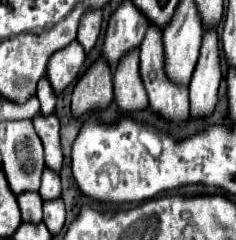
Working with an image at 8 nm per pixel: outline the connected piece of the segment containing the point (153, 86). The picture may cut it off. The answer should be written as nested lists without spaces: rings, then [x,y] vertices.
[[[148,27],[140,45],[140,75],[148,91],[150,107],[170,121],[184,121],[190,115],[188,87],[172,83],[164,71],[162,31]]]

